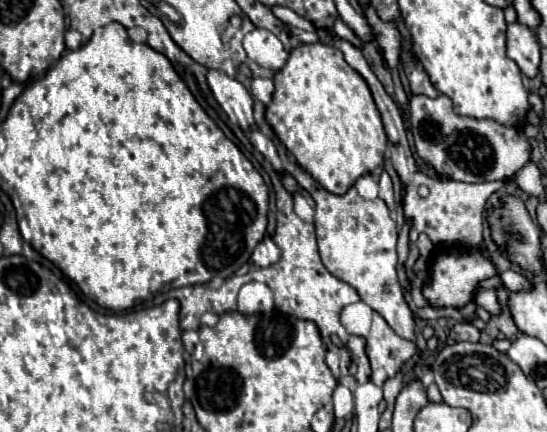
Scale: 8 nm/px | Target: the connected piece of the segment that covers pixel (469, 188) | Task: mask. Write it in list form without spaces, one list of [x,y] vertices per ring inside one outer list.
[[[315,28],[315,32],[321,38],[321,42],[325,42],[325,44],[333,42],[333,46],[343,52],[347,64],[365,78],[365,82],[367,82],[367,86],[369,86],[369,90],[373,94],[373,100],[377,104],[377,110],[381,114],[381,120],[383,120],[383,126],[385,126],[385,132],[387,132],[387,138],[389,138],[389,146],[387,148],[389,148],[393,166],[395,166],[397,174],[401,176],[401,180],[407,184],[407,194],[405,194],[405,200],[403,200],[403,208],[405,208],[405,216],[413,220],[413,228],[411,228],[409,240],[417,242],[417,236],[421,232],[425,232],[435,246],[459,246],[459,244],[477,246],[483,240],[483,208],[485,208],[485,202],[495,190],[503,188],[509,180],[467,184],[467,182],[457,182],[457,180],[429,178],[427,174],[423,174],[415,166],[415,160],[411,156],[409,142],[407,142],[407,132],[403,128],[403,120],[401,120],[399,108],[391,100],[391,96],[385,92],[383,84],[377,80],[375,72],[367,64],[363,52],[357,46],[353,46],[351,42],[335,36],[333,32],[327,32],[325,28]]]

